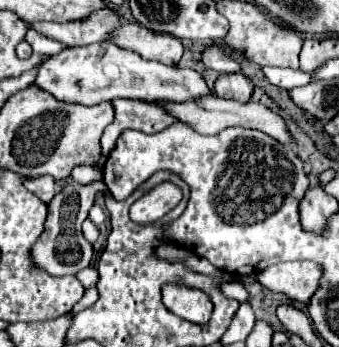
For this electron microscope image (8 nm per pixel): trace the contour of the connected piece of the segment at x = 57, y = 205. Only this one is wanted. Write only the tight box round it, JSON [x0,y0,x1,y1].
[31,183,95,275]

